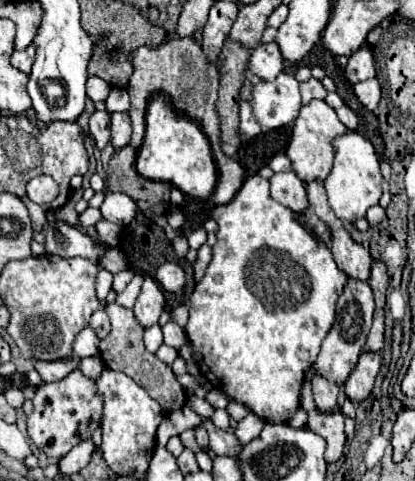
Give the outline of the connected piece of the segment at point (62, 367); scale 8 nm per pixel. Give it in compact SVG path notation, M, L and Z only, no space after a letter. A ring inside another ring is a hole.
M79 359L55 361L55 363L33 363L33 365L35 365L35 371L41 375L43 383L53 383L67 377L79 365Z

